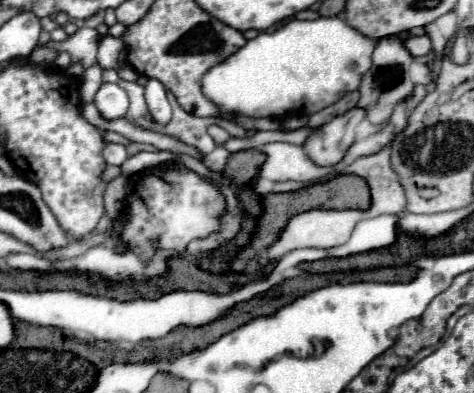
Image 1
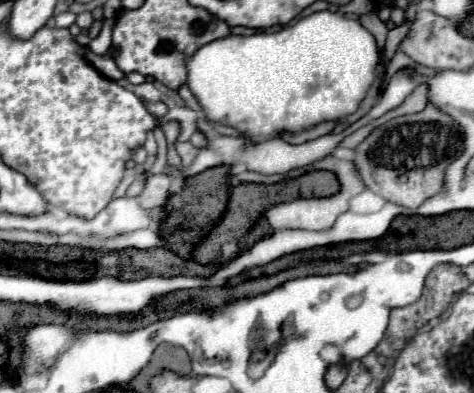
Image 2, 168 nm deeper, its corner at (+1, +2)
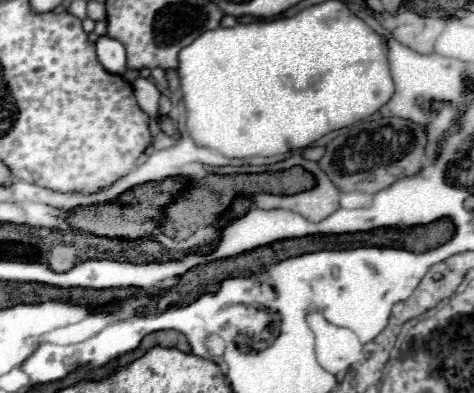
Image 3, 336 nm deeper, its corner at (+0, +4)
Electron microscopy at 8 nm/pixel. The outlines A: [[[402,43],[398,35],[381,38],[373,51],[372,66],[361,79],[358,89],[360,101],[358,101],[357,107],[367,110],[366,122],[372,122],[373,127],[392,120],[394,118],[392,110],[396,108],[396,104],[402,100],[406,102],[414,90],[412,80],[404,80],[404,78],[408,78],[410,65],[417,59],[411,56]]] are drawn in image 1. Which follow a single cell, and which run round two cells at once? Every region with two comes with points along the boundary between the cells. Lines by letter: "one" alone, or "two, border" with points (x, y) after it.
A: one

